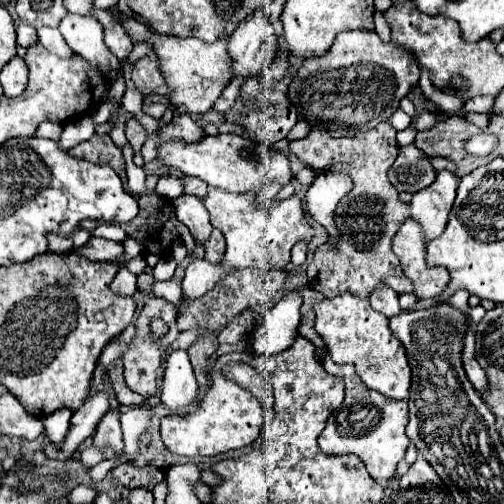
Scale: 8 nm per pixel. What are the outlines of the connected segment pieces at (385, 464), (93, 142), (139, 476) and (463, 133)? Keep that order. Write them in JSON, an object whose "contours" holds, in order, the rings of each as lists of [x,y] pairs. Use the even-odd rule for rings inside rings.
{"contours":[[[[323,352],[323,366],[327,372],[337,374],[345,380],[345,400],[339,408],[331,414],[327,420],[325,430],[319,434],[319,446],[325,454],[337,456],[337,454],[355,454],[359,456],[367,472],[373,480],[385,482],[395,476],[397,462],[405,456],[405,450],[409,446],[409,438],[405,434],[407,426],[407,402],[405,400],[391,400],[375,390],[367,390],[363,382],[359,382],[359,376],[355,374],[353,366],[337,366],[327,352]]],[[[93,136],[91,140],[87,140],[87,142],[71,148],[69,154],[75,156],[75,158],[81,158],[81,160],[117,166],[117,164],[113,162],[113,158],[123,158],[123,156],[121,156],[119,150],[117,150],[117,154],[113,156],[113,148],[115,148],[115,144],[109,140],[109,136]]],[[[121,464],[121,466],[115,466],[111,470],[111,474],[125,486],[125,488],[137,488],[137,486],[143,486],[143,488],[149,488],[153,490],[153,486],[164,478],[164,473],[161,469],[153,466],[136,467],[132,464]],[[158,469],[159,474],[149,474],[150,470]]],[[[451,116],[449,120],[439,122],[429,132],[419,132],[415,136],[415,146],[423,150],[427,156],[443,156],[447,160],[453,160],[457,164],[457,174],[467,176],[475,168],[479,168],[479,156],[471,156],[463,148],[463,144],[472,134],[480,133],[480,128],[473,124],[466,127],[466,124],[459,122],[465,122],[465,120]]]]}

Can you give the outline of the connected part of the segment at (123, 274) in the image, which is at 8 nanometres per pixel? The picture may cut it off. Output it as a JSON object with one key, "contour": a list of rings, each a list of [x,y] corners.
{"contour":[[[123,262],[121,264],[121,270],[117,272],[117,278],[115,278],[115,282],[111,284],[111,290],[115,290],[115,294],[123,294],[123,296],[133,296],[133,292],[137,290],[137,286],[135,286],[135,274],[131,274],[127,268],[125,268],[127,264]]]}

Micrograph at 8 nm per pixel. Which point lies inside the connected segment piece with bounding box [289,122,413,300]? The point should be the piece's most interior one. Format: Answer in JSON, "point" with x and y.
{"point":[368,217]}

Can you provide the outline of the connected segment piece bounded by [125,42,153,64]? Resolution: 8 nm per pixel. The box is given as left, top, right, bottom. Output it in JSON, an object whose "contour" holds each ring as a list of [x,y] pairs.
{"contour":[[[138,42],[135,43],[134,48],[130,54],[130,56],[126,59],[126,63],[134,64],[138,60],[140,60],[143,56],[149,54],[153,51],[153,46],[147,42]]]}

